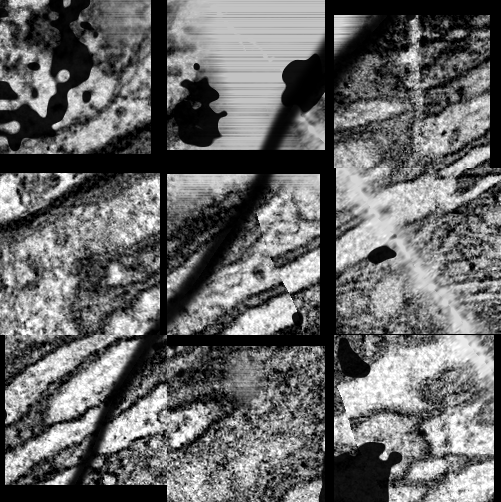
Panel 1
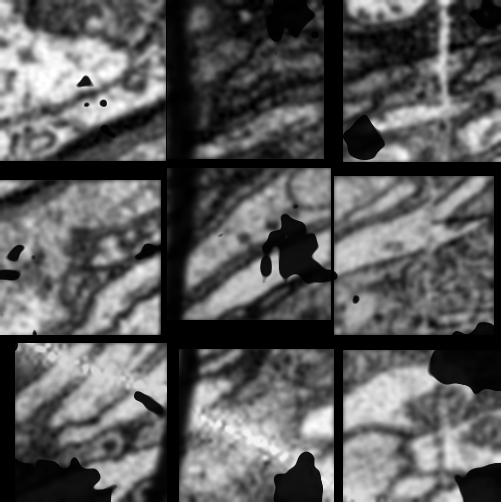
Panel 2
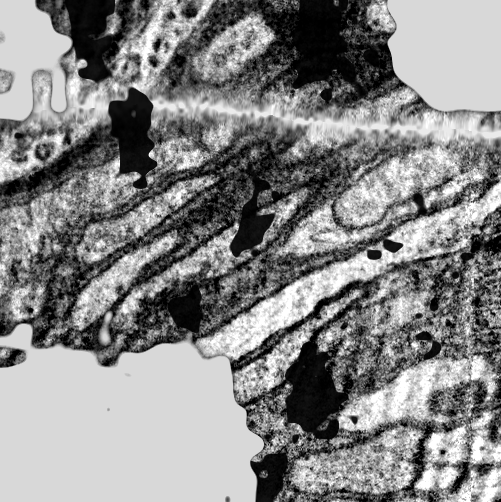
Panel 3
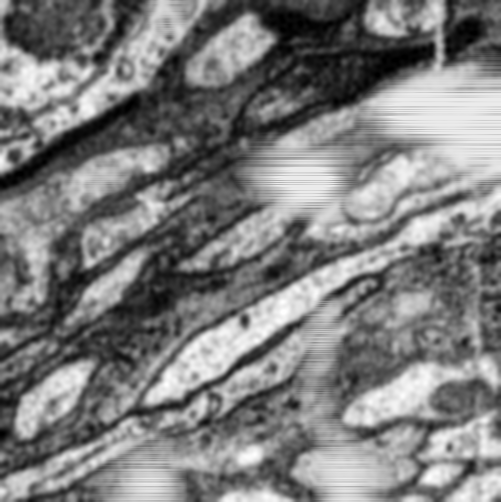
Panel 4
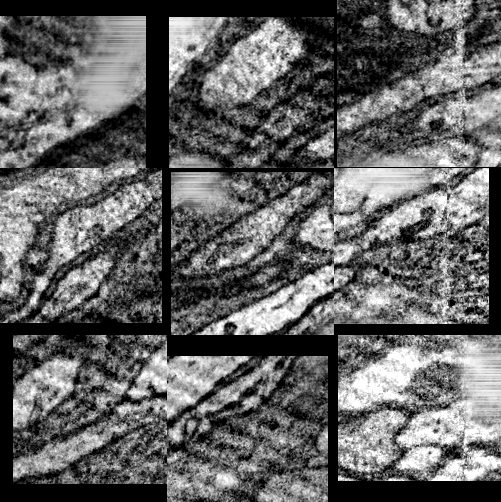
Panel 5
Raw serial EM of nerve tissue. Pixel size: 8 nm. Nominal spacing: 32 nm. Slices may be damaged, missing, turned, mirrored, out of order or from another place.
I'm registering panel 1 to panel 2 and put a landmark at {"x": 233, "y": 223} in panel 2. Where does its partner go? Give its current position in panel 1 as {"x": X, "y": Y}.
{"x": 252, "y": 259}

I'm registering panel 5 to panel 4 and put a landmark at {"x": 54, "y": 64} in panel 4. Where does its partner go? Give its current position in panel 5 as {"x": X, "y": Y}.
{"x": 50, "y": 75}

